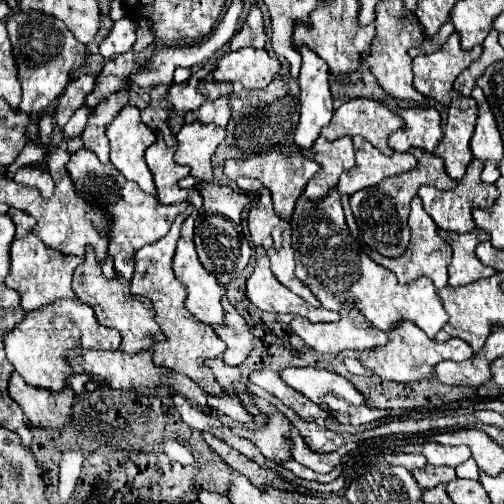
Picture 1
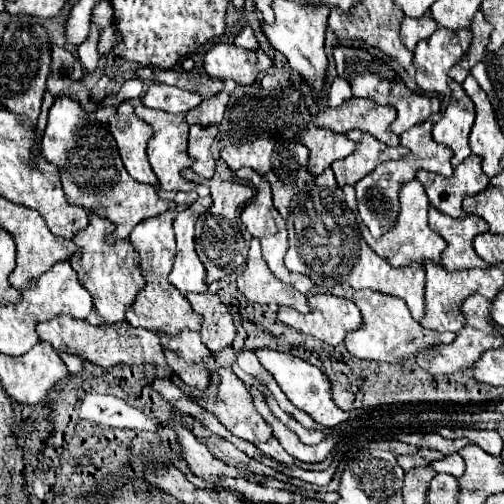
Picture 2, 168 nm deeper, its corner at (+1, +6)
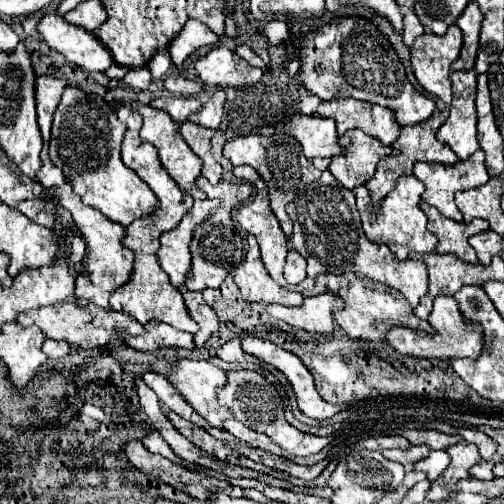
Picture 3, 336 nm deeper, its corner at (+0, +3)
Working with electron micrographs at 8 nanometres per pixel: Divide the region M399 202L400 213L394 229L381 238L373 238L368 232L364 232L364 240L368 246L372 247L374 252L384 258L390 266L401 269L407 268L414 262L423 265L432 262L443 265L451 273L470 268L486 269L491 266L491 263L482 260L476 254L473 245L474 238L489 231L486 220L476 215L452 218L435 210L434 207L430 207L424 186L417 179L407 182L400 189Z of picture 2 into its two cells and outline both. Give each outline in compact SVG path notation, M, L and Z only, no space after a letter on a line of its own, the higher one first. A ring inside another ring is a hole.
M417 179L407 182L400 189L399 202L400 213L398 213L398 221L396 221L394 229L381 238L373 238L368 232L364 232L364 240L368 246L396 269L407 268L414 262L423 265L428 262L442 265L442 253L447 244L440 234L430 228L428 211L431 207L423 184Z
M434 207L429 208L429 225L431 230L440 234L444 241L446 241L446 248L442 253L442 265L447 271L454 273L455 271L462 271L470 268L482 268L486 269L488 266L491 266L491 263L486 262L476 254L474 250L474 238L478 235L483 234L483 232L488 232L489 227L486 220L480 218L476 215L467 215L462 218L452 218L438 210L435 210Z

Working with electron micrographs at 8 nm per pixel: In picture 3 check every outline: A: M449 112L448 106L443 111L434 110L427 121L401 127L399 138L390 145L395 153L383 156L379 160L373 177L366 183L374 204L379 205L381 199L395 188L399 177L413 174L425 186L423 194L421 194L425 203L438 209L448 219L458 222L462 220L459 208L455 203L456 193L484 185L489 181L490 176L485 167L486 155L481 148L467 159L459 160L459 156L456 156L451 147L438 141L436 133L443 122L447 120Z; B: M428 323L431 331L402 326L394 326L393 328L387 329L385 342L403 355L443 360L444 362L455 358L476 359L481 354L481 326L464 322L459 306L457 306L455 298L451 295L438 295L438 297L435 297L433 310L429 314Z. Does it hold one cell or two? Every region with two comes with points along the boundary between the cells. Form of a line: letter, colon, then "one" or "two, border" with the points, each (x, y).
A: two, border (458, 160), (451, 164), (419, 160), (413, 166), (412, 173)
B: one

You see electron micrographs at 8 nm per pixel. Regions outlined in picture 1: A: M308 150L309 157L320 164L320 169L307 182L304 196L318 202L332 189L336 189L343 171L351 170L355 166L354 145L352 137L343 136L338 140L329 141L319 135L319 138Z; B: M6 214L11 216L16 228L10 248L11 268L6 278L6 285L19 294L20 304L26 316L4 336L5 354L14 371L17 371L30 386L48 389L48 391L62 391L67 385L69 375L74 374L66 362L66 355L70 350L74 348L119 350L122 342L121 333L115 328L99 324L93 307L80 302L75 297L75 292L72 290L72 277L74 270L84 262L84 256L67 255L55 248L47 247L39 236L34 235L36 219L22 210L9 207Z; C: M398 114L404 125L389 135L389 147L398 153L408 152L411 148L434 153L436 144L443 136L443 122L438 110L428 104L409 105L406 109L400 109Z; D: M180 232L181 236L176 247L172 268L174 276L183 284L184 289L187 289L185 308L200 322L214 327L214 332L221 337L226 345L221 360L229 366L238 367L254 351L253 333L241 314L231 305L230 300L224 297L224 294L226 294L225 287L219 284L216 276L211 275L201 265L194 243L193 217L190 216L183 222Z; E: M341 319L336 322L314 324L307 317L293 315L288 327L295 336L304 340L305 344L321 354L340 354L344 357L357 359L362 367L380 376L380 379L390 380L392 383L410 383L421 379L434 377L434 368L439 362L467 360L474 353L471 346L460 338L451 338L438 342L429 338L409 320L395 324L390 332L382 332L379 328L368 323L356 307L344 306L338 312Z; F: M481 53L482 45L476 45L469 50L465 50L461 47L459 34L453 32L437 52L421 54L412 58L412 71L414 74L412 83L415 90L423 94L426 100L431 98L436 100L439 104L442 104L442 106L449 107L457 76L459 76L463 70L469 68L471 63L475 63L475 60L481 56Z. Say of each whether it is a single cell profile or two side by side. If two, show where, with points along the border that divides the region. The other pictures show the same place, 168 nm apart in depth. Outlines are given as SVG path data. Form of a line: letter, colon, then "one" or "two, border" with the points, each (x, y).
A: one
B: two, border (76, 297), (59, 298), (26, 313)
C: one
D: two, border (223, 296), (220, 299), (224, 312), (222, 322), (213, 326)
E: two, border (386, 333), (387, 340), (382, 345), (368, 349), (346, 349), (341, 352)
F: one

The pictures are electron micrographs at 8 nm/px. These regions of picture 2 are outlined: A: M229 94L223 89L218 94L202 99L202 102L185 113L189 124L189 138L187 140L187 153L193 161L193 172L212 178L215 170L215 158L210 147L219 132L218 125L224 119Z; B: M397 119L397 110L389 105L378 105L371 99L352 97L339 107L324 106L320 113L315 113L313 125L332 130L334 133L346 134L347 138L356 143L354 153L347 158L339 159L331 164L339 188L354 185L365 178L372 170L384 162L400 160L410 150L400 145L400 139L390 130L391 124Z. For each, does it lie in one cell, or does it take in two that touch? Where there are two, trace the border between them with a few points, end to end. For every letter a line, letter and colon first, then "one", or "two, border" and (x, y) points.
A: two, border (189, 125), (193, 123), (217, 125)
B: two, border (346, 134), (356, 128), (370, 133), (376, 139), (388, 145), (399, 145)

